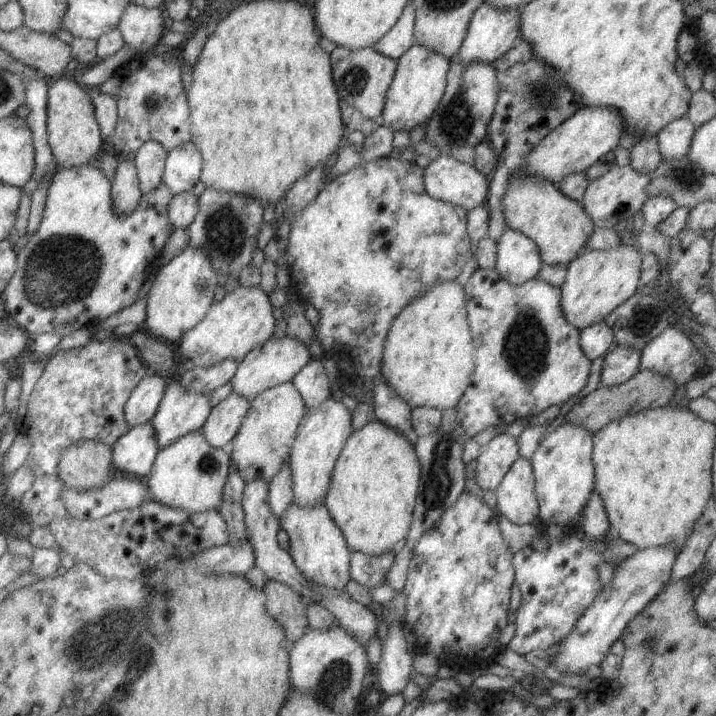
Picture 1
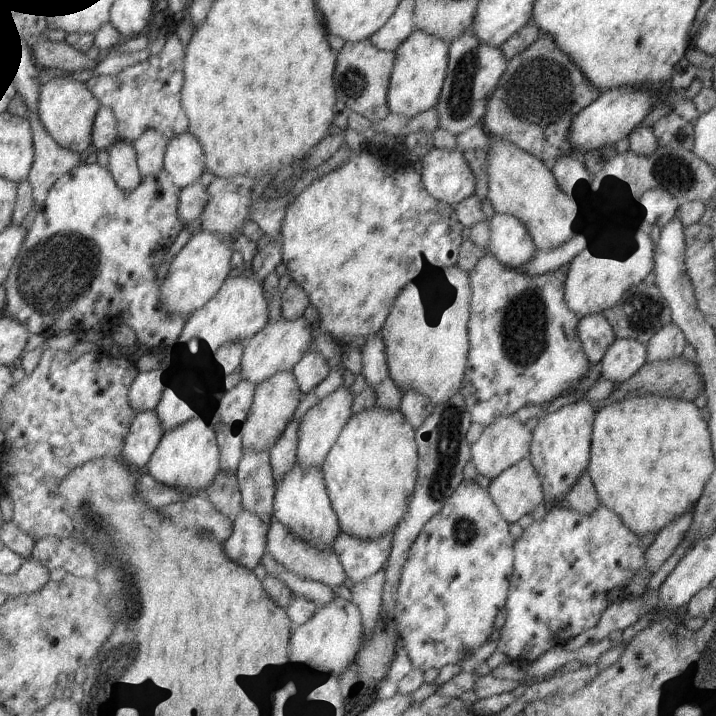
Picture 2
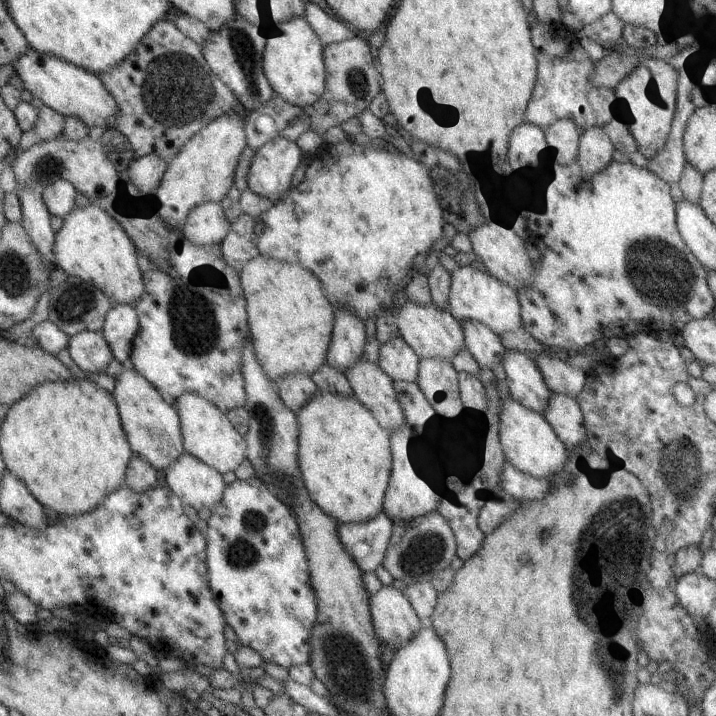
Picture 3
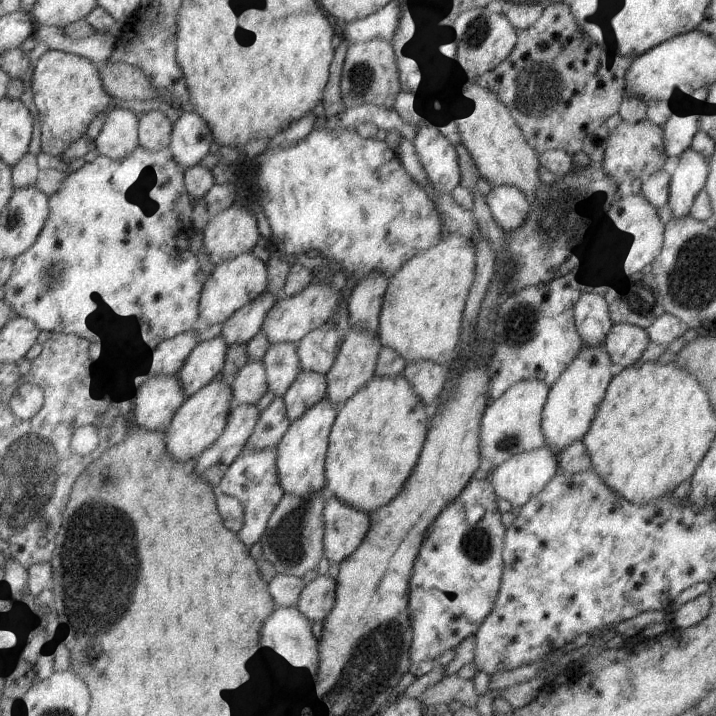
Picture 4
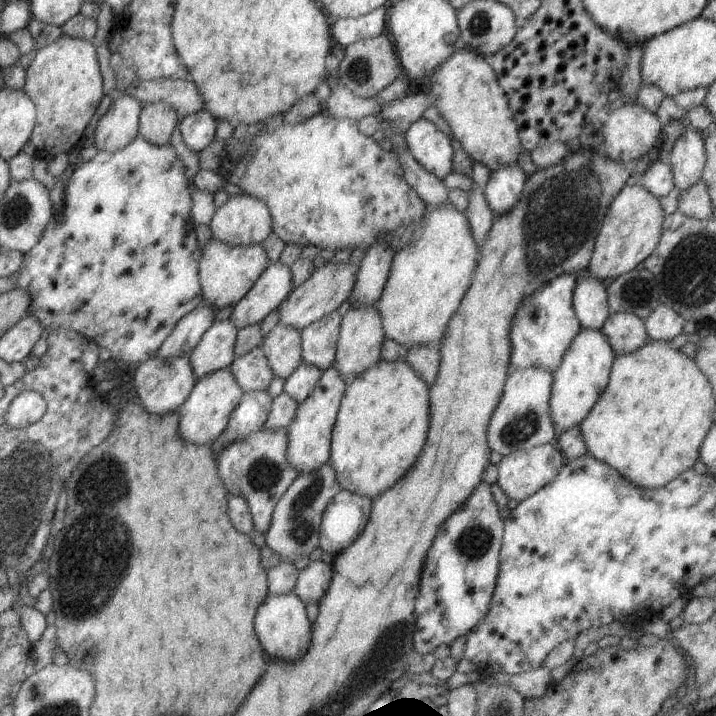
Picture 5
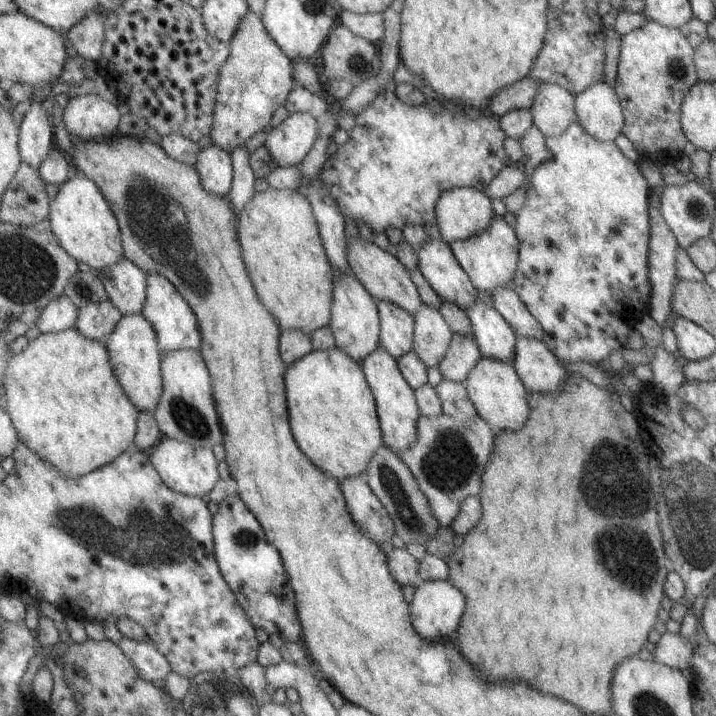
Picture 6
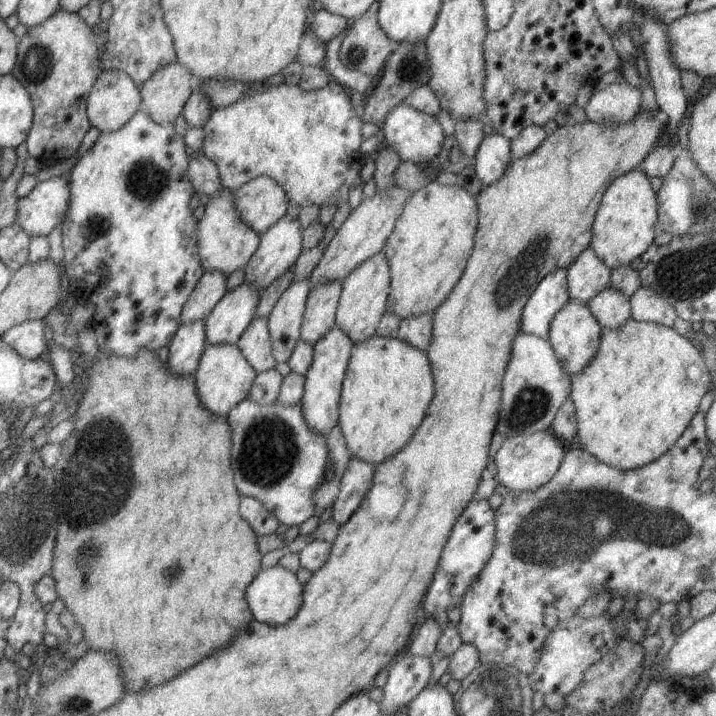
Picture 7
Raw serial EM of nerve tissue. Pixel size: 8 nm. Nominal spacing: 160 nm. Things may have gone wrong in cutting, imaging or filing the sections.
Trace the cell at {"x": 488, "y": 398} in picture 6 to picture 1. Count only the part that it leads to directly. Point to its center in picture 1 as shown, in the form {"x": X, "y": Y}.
{"x": 190, "y": 476}

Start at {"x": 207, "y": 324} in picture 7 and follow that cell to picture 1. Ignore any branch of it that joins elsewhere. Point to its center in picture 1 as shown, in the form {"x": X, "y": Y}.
{"x": 181, "y": 412}

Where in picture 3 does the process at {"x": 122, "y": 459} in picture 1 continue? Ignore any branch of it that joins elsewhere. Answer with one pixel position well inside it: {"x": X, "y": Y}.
{"x": 563, "y": 414}

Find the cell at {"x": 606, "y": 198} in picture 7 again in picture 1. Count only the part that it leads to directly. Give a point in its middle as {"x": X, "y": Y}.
{"x": 595, "y": 283}

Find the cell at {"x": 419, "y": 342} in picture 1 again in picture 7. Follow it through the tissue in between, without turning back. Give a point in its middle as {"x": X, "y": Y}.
{"x": 427, "y": 252}

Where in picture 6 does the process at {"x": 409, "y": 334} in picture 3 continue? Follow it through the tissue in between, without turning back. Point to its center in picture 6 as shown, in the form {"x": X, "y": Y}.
{"x": 383, "y": 276}

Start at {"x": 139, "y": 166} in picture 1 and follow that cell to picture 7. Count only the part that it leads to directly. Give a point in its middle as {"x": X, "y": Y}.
{"x": 162, "y": 97}

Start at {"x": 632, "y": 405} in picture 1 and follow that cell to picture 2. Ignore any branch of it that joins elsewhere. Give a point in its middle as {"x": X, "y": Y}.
{"x": 677, "y": 378}

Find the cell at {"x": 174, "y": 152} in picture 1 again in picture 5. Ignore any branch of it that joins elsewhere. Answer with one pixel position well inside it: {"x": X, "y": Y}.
{"x": 197, "y": 129}

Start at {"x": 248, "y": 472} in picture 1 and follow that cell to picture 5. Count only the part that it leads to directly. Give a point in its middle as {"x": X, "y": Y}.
{"x": 282, "y": 349}

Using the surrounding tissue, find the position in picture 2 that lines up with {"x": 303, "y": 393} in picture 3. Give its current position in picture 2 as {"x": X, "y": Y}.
{"x": 412, "y": 393}

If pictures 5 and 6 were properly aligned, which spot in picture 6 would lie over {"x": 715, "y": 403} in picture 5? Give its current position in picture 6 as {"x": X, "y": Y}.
{"x": 0, "y": 403}

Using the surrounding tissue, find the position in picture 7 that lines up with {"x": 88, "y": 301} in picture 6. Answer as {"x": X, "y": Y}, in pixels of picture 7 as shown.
{"x": 627, "y": 301}

